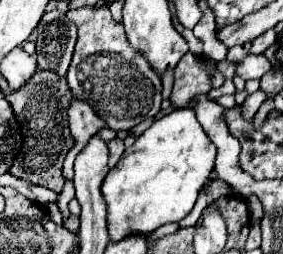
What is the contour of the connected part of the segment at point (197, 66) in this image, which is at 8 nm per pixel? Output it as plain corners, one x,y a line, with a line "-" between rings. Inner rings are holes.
186,53
180,59
178,67
174,69
174,77
176,81
174,81
174,89
170,95
174,109
188,107
194,95
208,93
212,89
210,75
204,65
204,57
194,57
192,53

